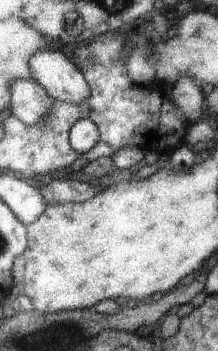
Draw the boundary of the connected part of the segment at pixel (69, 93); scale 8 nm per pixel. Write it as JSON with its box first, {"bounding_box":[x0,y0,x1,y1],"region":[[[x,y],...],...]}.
{"bounding_box":[32,46,92,103],"region":[[[59,46],[36,53],[32,59],[32,75],[55,100],[79,103],[92,95],[85,75]]]}

